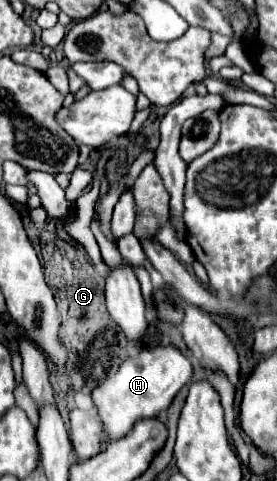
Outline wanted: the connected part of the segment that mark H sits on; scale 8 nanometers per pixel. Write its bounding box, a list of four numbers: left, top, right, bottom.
[92,347,192,443]

